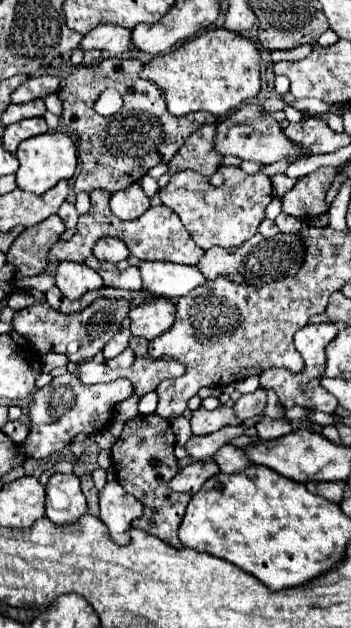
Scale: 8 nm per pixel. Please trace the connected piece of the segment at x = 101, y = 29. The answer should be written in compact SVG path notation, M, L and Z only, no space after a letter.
M101 24L97 28L93 28L89 34L85 34L83 42L81 42L81 50L105 50L109 54L125 54L129 50L133 50L131 42L129 42L129 30L121 28L121 26L113 26L113 24Z

